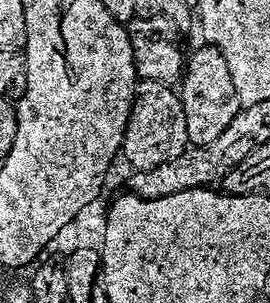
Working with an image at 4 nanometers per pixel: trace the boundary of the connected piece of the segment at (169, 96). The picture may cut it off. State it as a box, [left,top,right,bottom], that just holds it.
[121,80,188,170]

